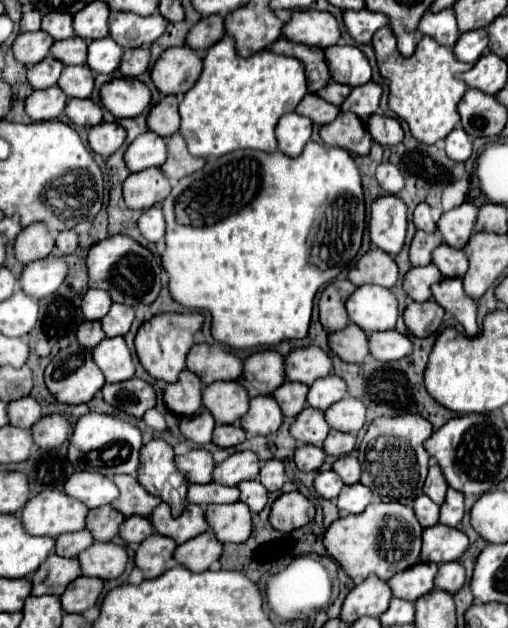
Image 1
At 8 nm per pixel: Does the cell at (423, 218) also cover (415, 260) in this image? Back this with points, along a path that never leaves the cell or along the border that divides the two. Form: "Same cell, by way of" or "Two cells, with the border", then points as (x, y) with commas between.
Two cells, with the border (417, 230), (423, 230), (424, 232), (429, 233), (434, 233), (437, 231)

